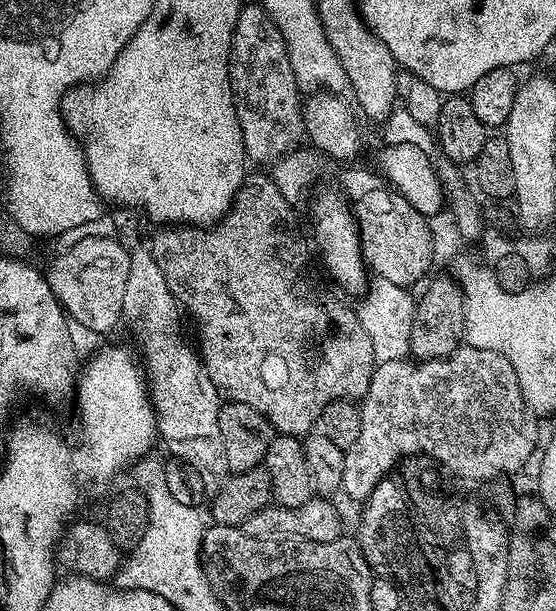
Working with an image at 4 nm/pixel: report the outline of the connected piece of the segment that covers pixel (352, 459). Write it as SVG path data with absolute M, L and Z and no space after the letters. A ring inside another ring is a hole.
M463 344L456 352L441 357L439 361L383 361L375 368L372 383L365 397L361 398L360 436L356 443L345 450L344 473L341 492L346 492L357 503L367 497L384 480L403 457L415 457L422 453L432 460L442 458L450 469L466 476L489 476L495 473L501 478L506 473L518 473L525 467L525 460L539 448L537 431L539 422L528 407L520 391L520 379L512 371L512 363L496 351L484 351L480 347Z

